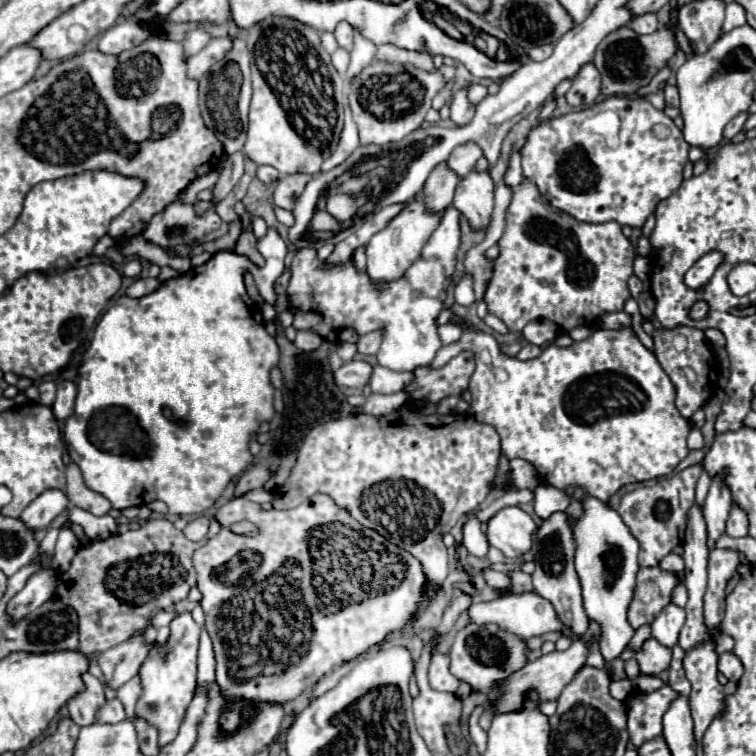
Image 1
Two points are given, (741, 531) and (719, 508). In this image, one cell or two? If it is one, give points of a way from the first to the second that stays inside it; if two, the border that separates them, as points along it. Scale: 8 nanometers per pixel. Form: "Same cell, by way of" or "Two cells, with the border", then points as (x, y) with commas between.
Two cells, with the border (725, 534), (726, 522), (729, 518), (731, 507), (734, 504)

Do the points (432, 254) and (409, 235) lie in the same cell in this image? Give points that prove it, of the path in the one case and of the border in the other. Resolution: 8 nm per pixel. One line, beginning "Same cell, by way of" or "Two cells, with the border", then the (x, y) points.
Two cells, with the border (408, 270), (419, 259), (425, 243), (427, 243), (431, 233), (435, 231), (436, 226), (439, 226), (439, 224)

